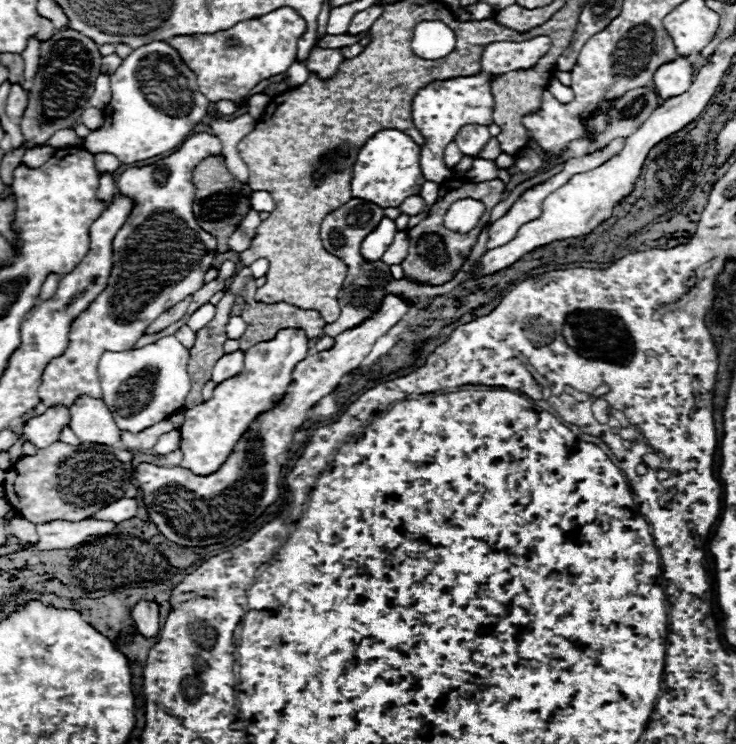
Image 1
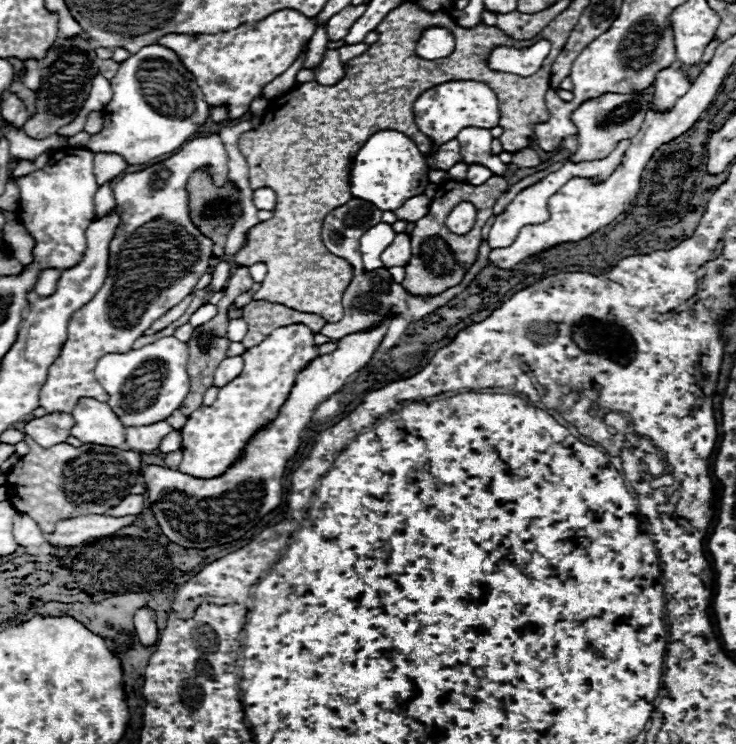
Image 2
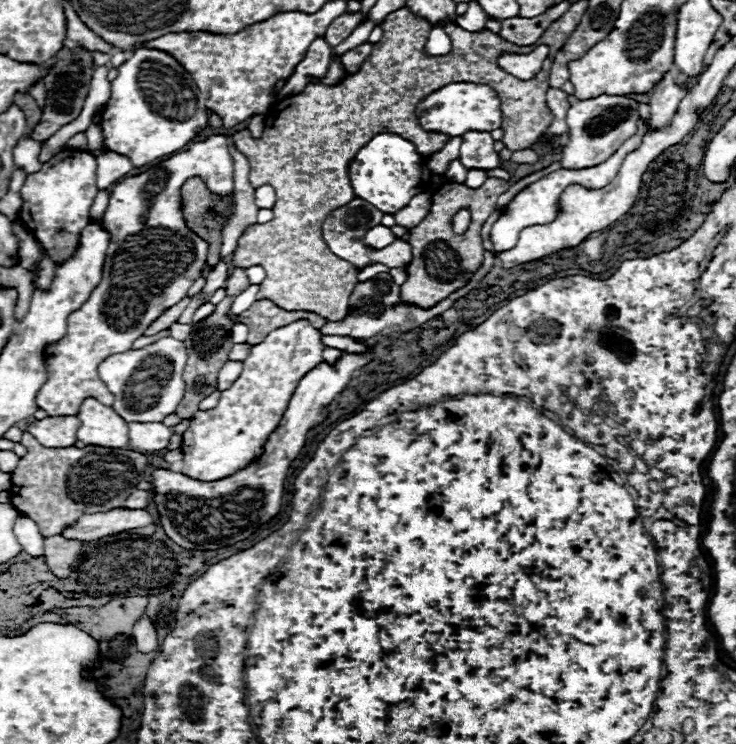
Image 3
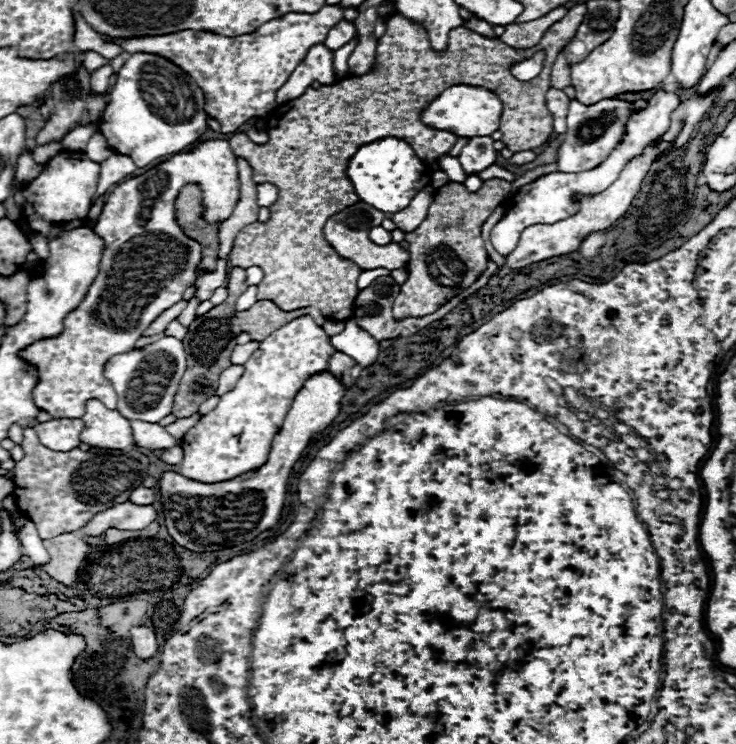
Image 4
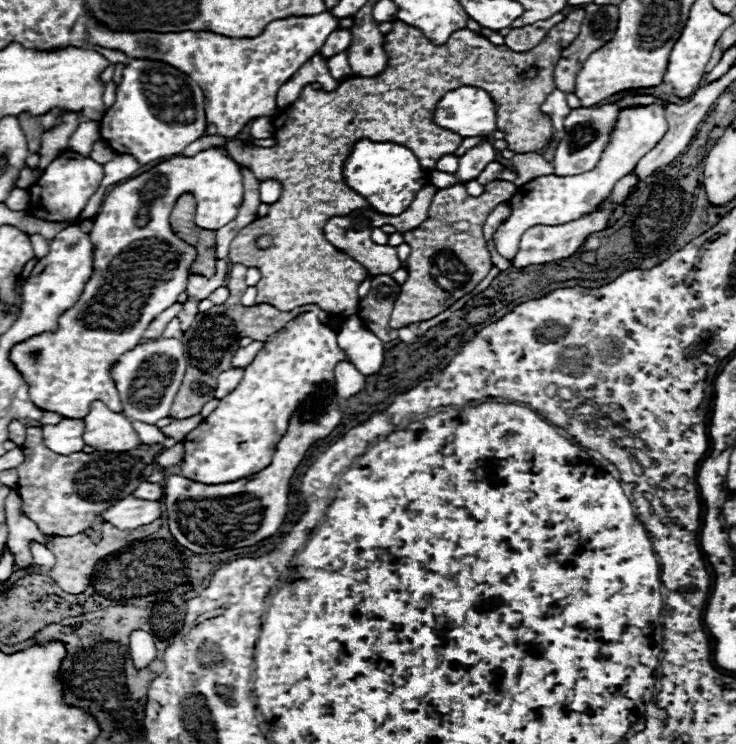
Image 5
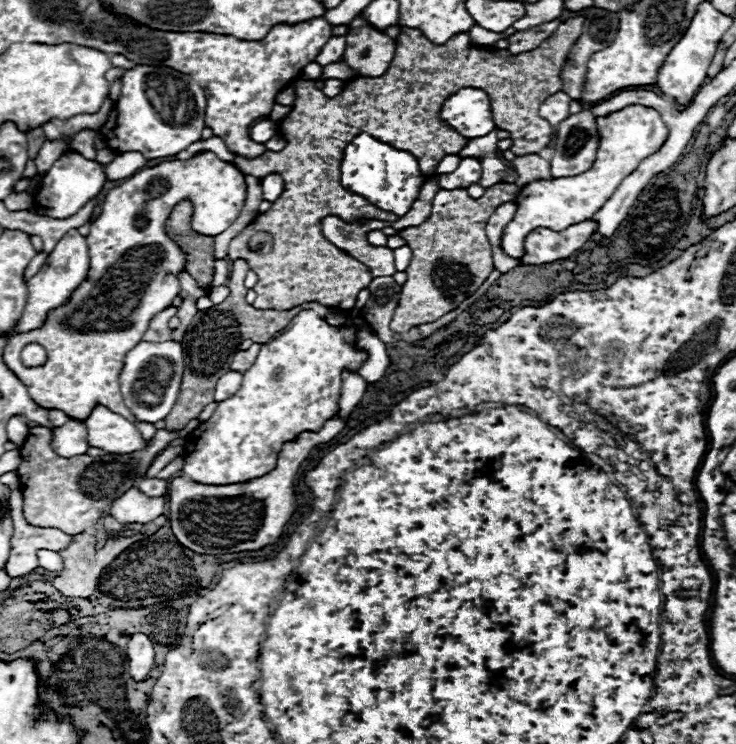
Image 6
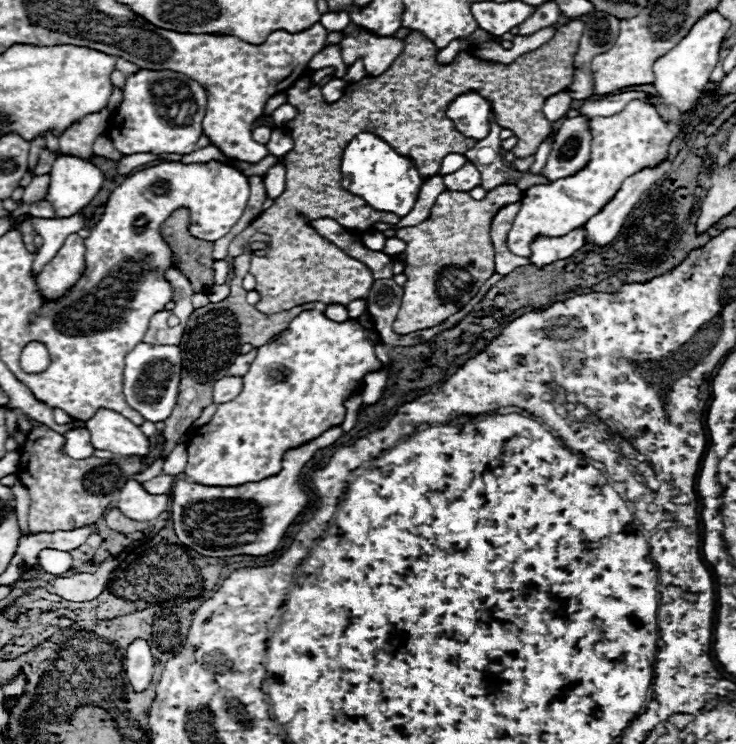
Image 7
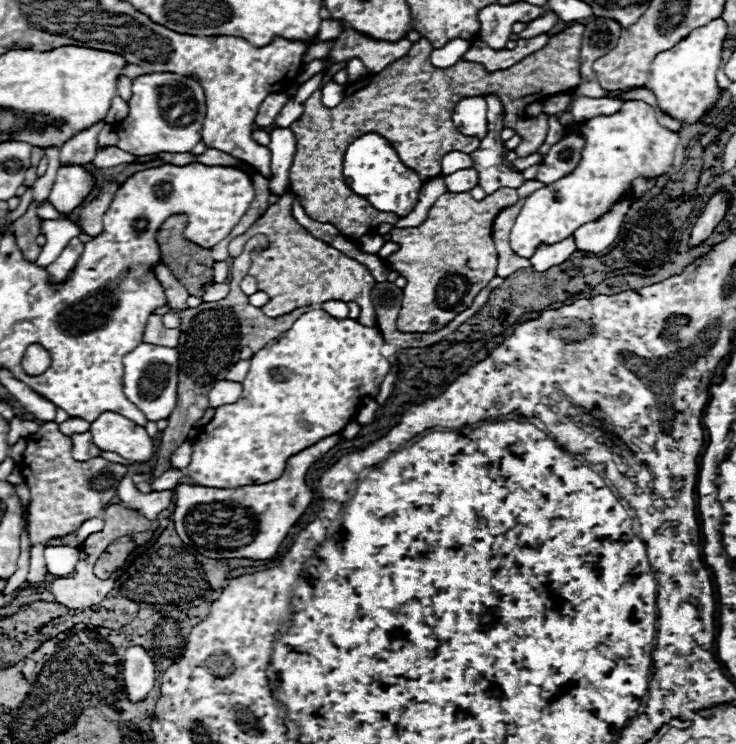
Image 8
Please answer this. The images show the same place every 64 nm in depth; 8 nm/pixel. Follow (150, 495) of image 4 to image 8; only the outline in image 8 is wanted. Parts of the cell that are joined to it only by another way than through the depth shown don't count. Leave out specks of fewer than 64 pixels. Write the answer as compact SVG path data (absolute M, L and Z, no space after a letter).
M166 470L162 476L154 478L154 480L150 482L150 486L152 486L154 492L174 490L174 488L180 484L180 478L182 478L182 476L184 476L184 472L180 472L180 470Z

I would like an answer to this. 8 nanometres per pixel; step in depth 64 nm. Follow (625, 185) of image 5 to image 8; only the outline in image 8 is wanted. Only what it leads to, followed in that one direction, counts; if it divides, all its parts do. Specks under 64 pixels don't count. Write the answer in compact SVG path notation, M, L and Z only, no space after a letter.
M568 236L556 244L540 244L536 248L534 256L530 258L530 262L536 272L544 272L544 270L568 260L572 252L576 252L576 240L574 240L574 236Z

